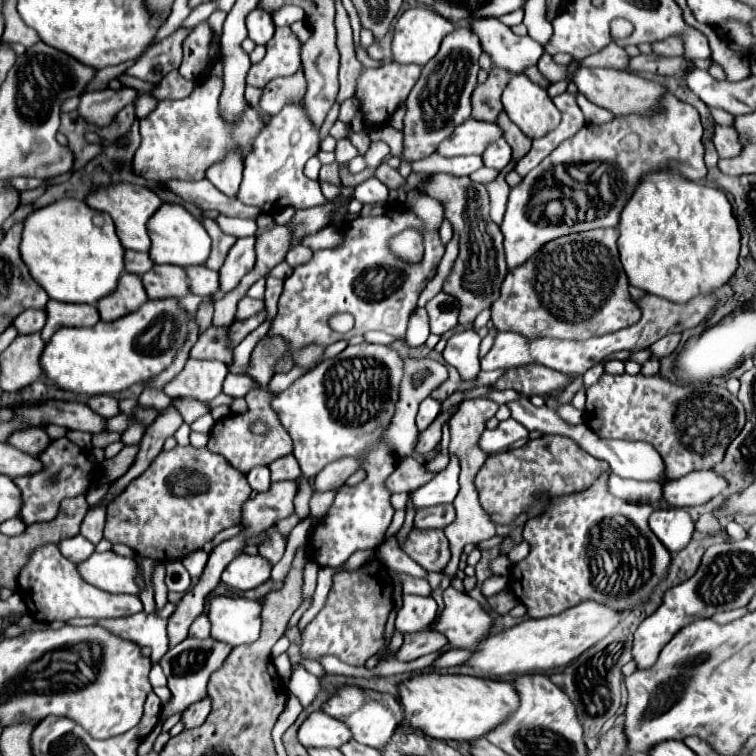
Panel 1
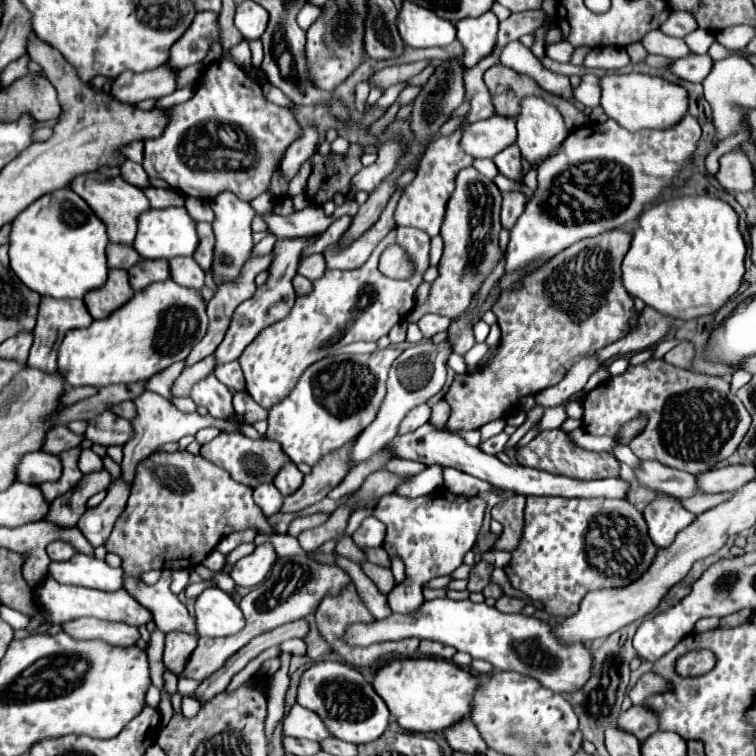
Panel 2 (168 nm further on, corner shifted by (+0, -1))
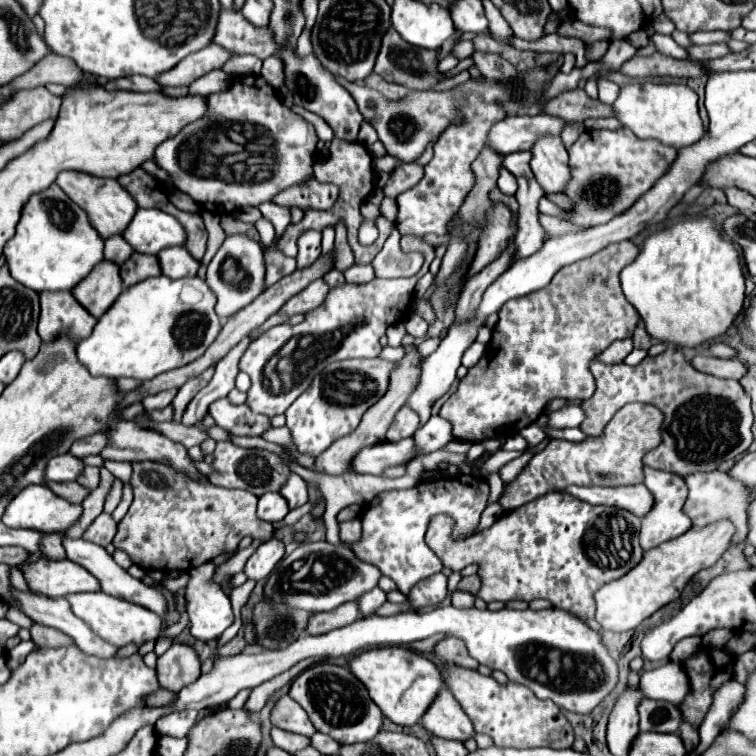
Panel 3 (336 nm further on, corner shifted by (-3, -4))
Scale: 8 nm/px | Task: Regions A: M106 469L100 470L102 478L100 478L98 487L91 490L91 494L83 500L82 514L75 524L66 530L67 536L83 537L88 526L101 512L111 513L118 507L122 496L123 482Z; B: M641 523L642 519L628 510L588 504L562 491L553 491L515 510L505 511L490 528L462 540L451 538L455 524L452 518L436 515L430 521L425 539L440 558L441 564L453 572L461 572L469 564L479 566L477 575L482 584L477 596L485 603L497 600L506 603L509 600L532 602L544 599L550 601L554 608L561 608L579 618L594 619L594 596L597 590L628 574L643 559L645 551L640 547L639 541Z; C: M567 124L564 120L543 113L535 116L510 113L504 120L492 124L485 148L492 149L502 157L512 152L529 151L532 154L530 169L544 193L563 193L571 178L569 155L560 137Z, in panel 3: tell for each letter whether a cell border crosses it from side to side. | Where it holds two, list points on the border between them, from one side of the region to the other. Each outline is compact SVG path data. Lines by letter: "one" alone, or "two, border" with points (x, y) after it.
A: two, border (115, 478), (104, 498), (103, 511)
B: one
C: two, border (559, 135), (541, 134), (528, 150)

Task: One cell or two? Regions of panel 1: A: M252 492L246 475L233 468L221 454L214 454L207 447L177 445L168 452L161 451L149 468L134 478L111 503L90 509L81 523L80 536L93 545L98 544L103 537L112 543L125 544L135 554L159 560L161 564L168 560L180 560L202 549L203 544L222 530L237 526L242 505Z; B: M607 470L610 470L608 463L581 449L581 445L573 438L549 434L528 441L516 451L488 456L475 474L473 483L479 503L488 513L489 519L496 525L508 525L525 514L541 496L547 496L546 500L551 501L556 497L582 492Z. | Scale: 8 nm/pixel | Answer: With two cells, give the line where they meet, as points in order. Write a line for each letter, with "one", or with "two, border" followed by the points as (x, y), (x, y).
A: two, border (106, 504), (103, 526), (104, 536)
B: one

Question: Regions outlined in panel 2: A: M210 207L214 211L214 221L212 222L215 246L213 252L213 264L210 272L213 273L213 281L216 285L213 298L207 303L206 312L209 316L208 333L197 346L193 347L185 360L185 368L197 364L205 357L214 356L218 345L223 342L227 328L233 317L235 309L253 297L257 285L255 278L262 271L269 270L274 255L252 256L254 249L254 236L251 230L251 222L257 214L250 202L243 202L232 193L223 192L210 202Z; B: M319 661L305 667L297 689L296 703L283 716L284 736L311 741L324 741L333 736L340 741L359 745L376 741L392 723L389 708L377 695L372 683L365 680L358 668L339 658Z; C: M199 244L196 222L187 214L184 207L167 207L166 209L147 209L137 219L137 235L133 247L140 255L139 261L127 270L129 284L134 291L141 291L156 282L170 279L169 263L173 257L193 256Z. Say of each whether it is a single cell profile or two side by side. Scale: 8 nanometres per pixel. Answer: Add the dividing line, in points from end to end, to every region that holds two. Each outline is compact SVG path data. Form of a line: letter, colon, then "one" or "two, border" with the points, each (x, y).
A: two, border (251, 255), (234, 283), (225, 283), (217, 287)
B: two, border (296, 703), (312, 710), (320, 718), (330, 735)
C: two, border (140, 258), (154, 259), (167, 260)

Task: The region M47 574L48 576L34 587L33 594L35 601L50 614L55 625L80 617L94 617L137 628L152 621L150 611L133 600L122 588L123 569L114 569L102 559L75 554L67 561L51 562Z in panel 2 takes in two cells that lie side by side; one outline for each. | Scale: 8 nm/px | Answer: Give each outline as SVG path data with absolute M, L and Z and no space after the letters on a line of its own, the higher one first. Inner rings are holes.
M75 554L67 561L53 561L48 566L48 577L60 585L76 585L113 592L122 589L122 568L114 569L102 559Z
M46 577L39 585L33 589L35 601L40 604L51 616L52 623L61 625L72 619L80 617L94 617L97 619L119 622L140 628L152 621L152 614L148 609L133 600L124 589L108 592L76 585L60 585L51 577Z

